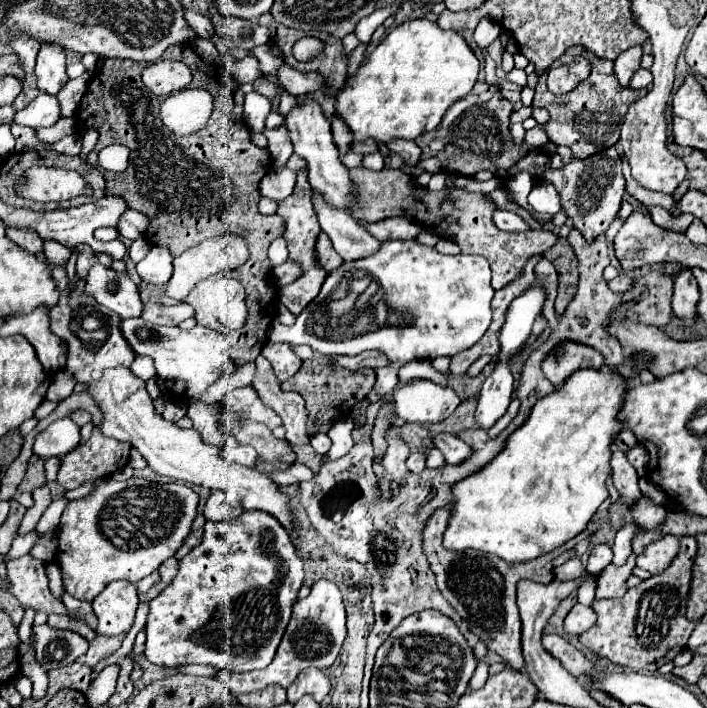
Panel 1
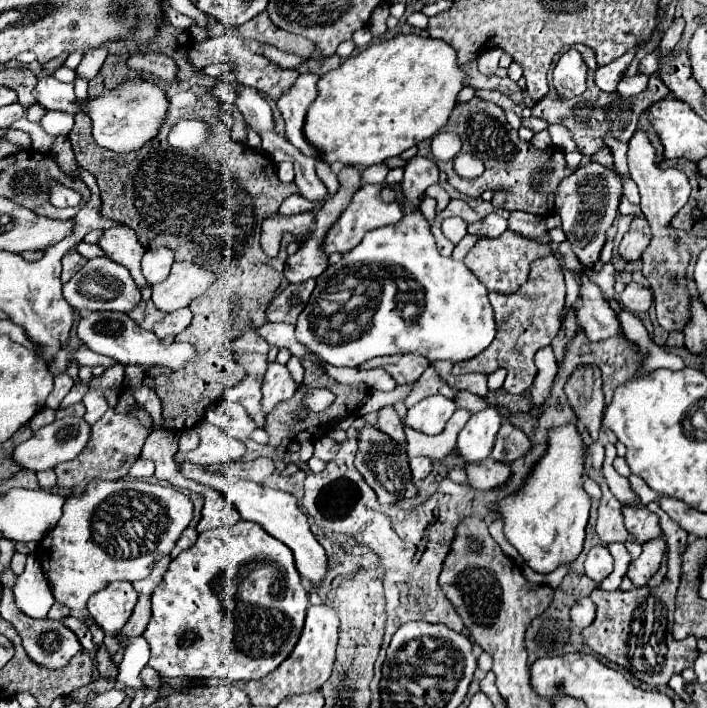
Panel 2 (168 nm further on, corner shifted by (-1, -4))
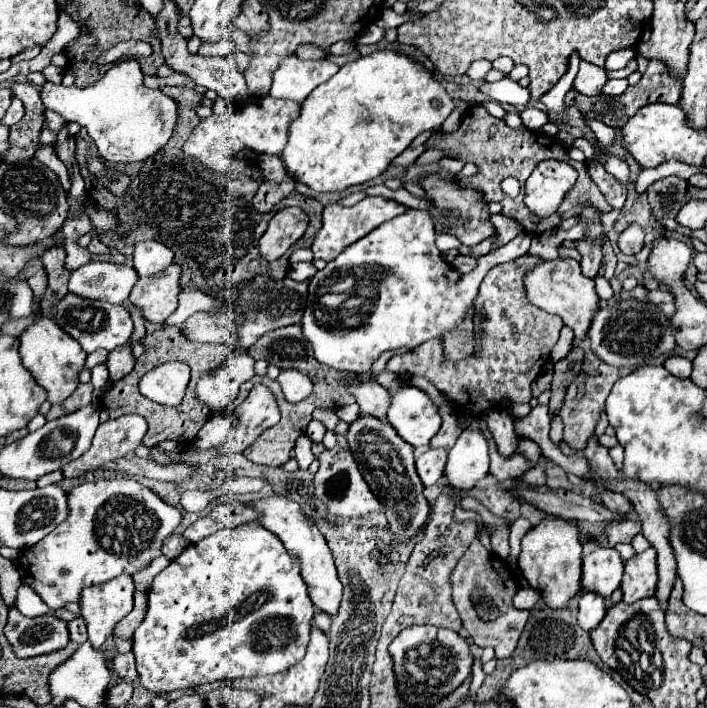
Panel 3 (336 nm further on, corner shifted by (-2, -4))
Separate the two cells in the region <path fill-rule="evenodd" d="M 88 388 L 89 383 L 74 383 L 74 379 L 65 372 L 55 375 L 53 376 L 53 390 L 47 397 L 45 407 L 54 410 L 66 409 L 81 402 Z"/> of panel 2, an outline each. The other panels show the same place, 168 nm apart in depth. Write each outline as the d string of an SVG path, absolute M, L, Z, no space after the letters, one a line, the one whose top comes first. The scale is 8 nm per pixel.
M65 372L53 376L53 390L51 391L50 396L47 397L45 407L57 410L62 399L66 397L67 393L70 393L74 384L74 379Z
M75 383L70 393L67 393L66 397L62 399L58 409L66 409L75 403L81 402L82 397L84 397L85 393L89 390L88 388L89 383Z

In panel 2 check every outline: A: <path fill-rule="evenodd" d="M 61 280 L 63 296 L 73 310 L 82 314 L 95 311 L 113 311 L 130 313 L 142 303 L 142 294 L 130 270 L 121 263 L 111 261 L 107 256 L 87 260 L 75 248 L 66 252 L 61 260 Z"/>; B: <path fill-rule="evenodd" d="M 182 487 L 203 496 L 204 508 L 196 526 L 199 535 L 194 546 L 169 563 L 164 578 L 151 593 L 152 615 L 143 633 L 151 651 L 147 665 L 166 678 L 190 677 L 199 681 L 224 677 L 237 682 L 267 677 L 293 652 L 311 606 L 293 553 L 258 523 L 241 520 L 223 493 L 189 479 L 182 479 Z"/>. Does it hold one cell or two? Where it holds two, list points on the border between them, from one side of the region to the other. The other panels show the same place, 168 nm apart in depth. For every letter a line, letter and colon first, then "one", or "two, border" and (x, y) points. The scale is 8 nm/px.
A: two, border (87, 260), (77, 273), (63, 283)
B: two, border (240, 520), (232, 525), (217, 526), (199, 532)

